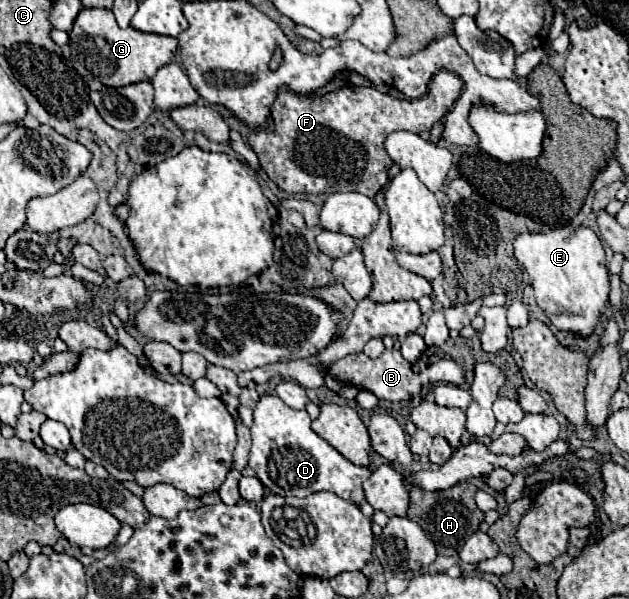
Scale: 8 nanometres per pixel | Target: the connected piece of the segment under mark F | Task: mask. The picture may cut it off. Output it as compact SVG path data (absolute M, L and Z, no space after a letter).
M438 71L432 79L432 87L418 99L396 99L388 93L380 93L374 87L344 87L322 97L296 95L290 91L278 93L272 105L274 129L258 129L250 133L250 147L256 151L264 173L286 193L336 193L356 191L374 197L388 183L388 169L392 159L384 149L384 141L394 131L422 133L440 121L446 111L456 103L462 91L462 79L450 71Z

